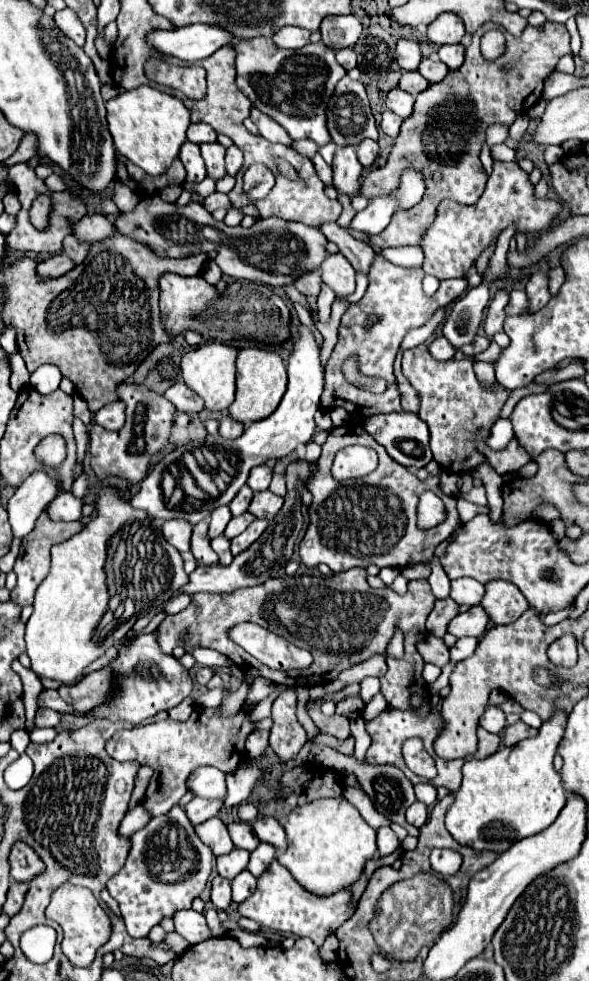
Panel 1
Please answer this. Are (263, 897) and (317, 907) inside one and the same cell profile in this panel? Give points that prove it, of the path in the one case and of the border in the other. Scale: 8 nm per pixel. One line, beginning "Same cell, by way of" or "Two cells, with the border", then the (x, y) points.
Same cell, by way of (289, 893)

